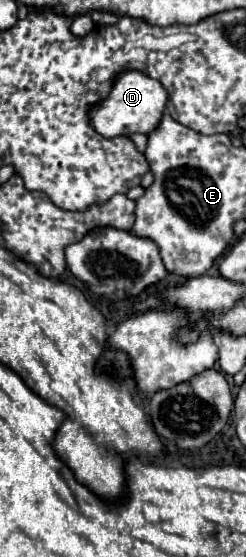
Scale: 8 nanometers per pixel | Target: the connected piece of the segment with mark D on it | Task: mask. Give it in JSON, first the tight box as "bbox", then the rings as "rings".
{"bbox":[88,71,168,137],"rings":[[[124,71],[114,79],[108,97],[90,105],[88,119],[90,119],[90,125],[104,137],[132,135],[132,133],[146,135],[158,125],[166,109],[166,101],[168,101],[168,93],[156,79],[140,71]]]}

